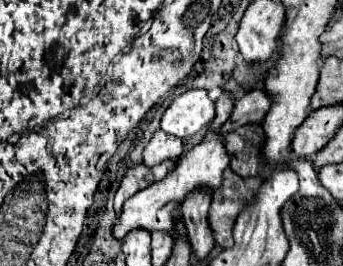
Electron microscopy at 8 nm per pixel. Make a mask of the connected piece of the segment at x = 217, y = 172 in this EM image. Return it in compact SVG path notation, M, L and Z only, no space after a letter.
M222 93L222 97L216 101L216 119L208 125L208 133L202 139L202 143L192 147L192 151L186 151L180 157L176 169L172 173L168 173L166 179L162 179L158 183L152 183L150 187L146 187L144 191L138 191L136 195L132 195L132 199L128 199L124 203L116 223L112 227L114 239L122 241L128 231L138 229L138 227L144 227L148 231L156 231L156 229L172 231L176 217L180 217L180 203L188 193L192 193L200 185L206 185L210 189L216 189L220 185L222 171L228 169L228 161L230 161L228 153L224 149L224 137L222 137L220 129L226 123L226 119L230 117L232 107L234 107L234 97L230 93Z

